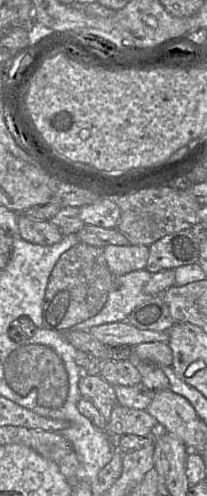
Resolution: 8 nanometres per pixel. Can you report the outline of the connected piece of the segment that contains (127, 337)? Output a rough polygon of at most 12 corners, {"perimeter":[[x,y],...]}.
{"perimeter":[[126,320],[93,326],[104,345],[169,341],[169,332],[141,330]]}

